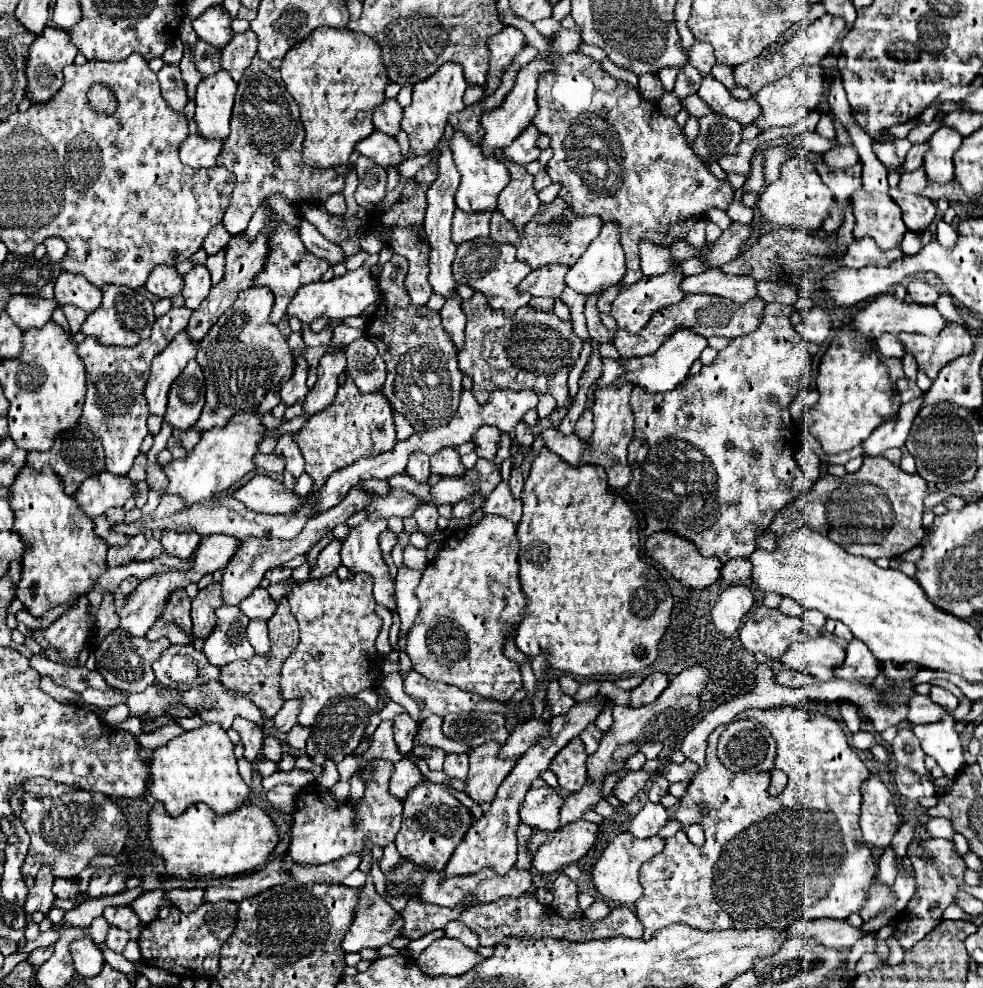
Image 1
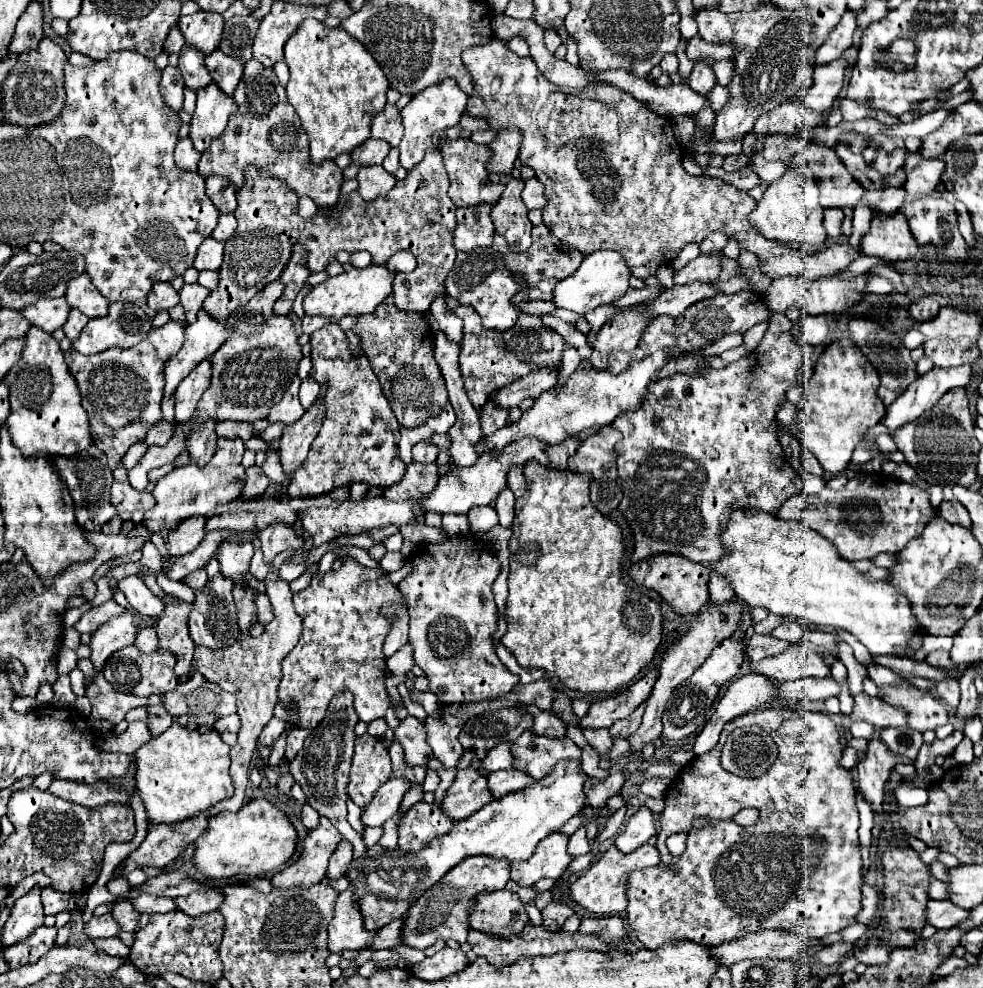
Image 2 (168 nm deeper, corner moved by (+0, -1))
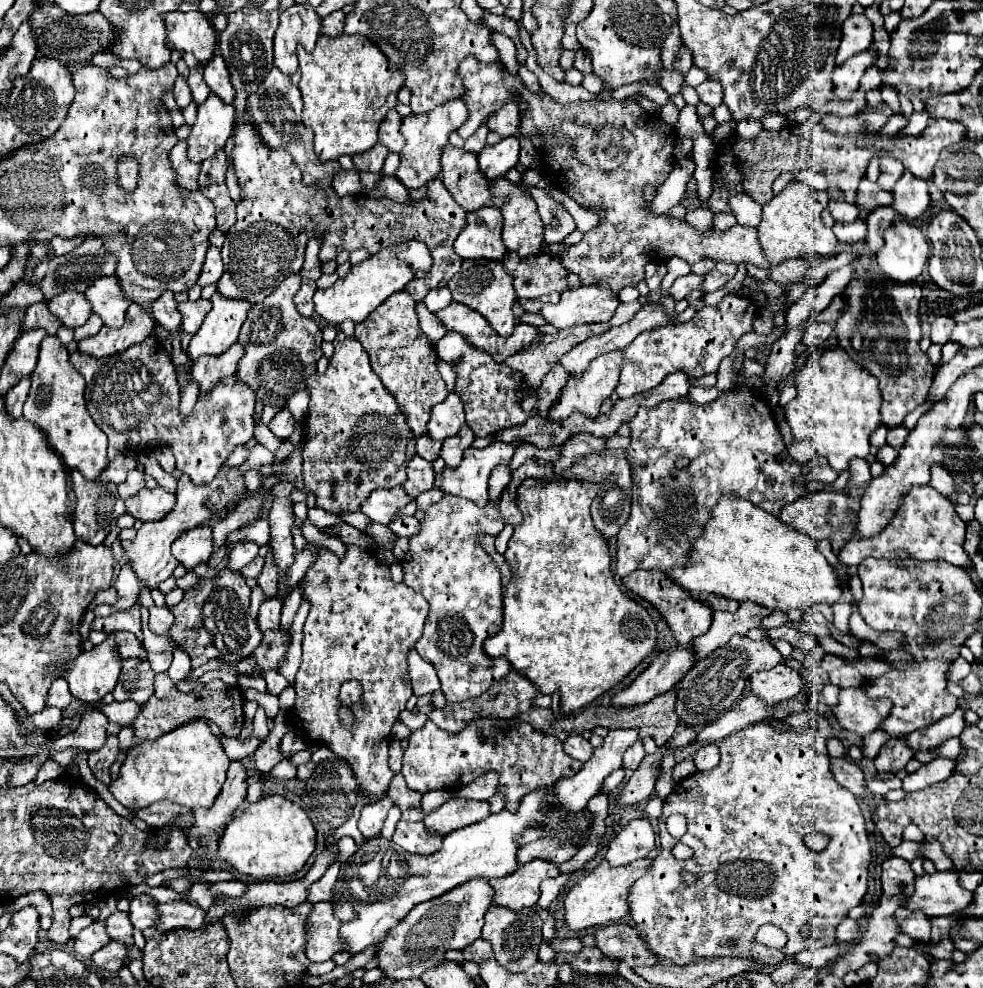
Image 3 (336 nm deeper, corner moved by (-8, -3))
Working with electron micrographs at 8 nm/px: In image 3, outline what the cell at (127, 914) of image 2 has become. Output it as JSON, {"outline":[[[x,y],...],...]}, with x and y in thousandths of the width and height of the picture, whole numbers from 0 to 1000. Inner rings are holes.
{"outline":[[[123,922],[113,924],[107,932],[107,940],[115,952],[123,952],[129,959],[129,969],[131,969],[133,956],[135,956],[135,938],[131,934],[131,926],[123,924]]]}

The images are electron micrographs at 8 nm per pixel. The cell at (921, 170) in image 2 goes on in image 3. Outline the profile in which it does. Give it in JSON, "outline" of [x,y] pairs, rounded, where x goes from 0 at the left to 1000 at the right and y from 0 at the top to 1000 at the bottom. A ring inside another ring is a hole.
{"outline":[[[925,173],[919,175],[919,179],[913,183],[913,187],[908,189],[906,195],[908,195],[906,210],[921,224],[929,224],[929,222],[937,220],[947,205],[945,193],[943,193],[943,183],[929,179]]]}

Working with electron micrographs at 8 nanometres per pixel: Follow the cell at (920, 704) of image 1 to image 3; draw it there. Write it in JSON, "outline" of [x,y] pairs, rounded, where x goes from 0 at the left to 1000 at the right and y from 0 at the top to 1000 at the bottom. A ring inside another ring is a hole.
{"outline":[[[864,695],[854,699],[854,710],[845,722],[851,722],[851,730],[858,738],[880,746],[890,740],[906,718],[904,707],[884,707],[876,695]]]}

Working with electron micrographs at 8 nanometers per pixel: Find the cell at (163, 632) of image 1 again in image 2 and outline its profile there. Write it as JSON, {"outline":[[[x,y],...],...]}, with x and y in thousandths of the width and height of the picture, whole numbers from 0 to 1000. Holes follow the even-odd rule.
{"outline":[[[152,635],[152,637],[143,637],[143,639],[139,641],[139,649],[137,649],[137,653],[139,653],[145,661],[154,661],[154,659],[158,659],[160,653],[162,653],[162,645],[160,645],[158,637],[156,637],[156,635]]]}

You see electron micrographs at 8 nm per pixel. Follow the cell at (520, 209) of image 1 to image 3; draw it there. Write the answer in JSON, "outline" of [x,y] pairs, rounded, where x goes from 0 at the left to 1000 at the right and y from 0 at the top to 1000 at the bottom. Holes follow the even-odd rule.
{"outline":[[[514,179],[504,181],[499,189],[502,195],[516,199],[516,205],[510,207],[512,218],[512,246],[518,254],[524,254],[528,260],[546,258],[552,248],[552,226],[546,218],[546,210],[540,199],[536,199],[524,185]]]}

